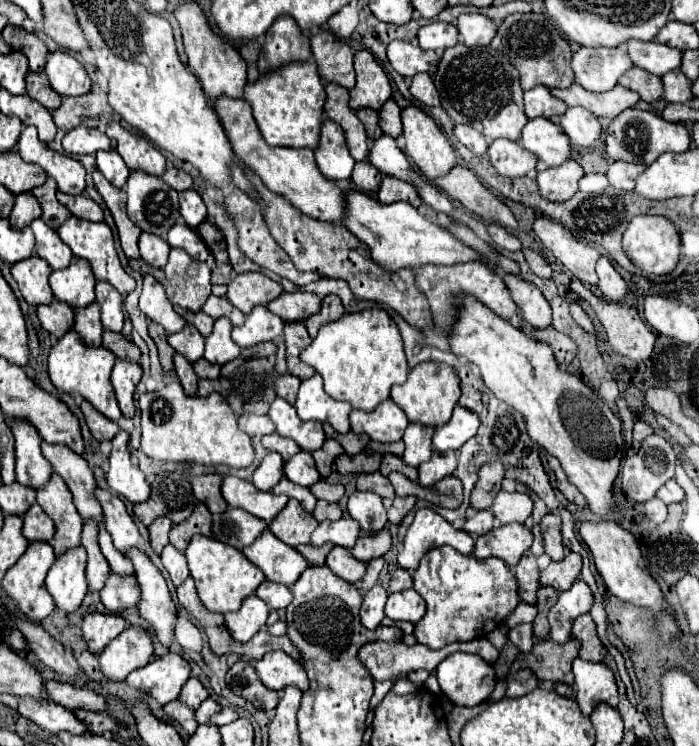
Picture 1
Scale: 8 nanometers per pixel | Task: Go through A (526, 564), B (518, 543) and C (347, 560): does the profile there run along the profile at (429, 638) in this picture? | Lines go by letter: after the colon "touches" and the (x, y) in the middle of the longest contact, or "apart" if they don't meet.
A: touches (517, 584)
B: touches (495, 557)
C: apart

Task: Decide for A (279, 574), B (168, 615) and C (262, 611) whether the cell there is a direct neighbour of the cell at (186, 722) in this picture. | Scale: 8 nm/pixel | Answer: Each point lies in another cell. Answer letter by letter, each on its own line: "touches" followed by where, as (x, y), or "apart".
A: apart
B: apart
C: apart

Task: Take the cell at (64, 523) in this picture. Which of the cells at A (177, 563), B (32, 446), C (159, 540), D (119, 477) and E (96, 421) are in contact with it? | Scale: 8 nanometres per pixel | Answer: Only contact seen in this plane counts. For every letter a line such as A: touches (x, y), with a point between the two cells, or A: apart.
A: apart
B: touches (46, 481)
C: apart
D: apart
E: apart

